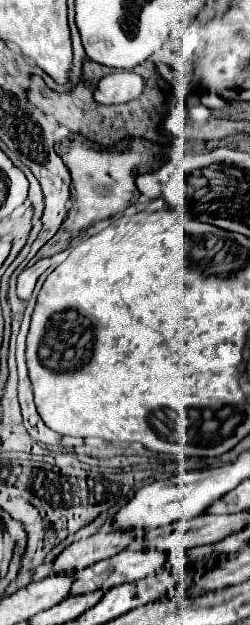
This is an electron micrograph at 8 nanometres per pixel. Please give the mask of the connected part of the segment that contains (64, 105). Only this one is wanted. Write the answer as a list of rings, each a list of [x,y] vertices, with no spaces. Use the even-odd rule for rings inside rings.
[[[147,59],[133,69],[135,73],[139,73],[145,79],[145,89],[137,99],[133,99],[125,105],[101,105],[93,99],[93,91],[97,89],[97,83],[111,71],[113,69],[109,69],[109,67],[97,65],[93,61],[85,61],[83,63],[83,81],[71,93],[55,93],[43,83],[41,77],[33,75],[31,85],[27,89],[27,97],[35,107],[45,111],[47,115],[53,115],[71,133],[81,133],[87,139],[91,139],[93,143],[103,145],[103,147],[113,147],[115,143],[119,143],[125,137],[141,137],[141,139],[149,139],[149,141],[159,141],[157,125],[169,113],[171,107],[159,107],[159,103],[169,103],[169,101],[163,99],[163,95],[167,95],[167,89],[163,91],[163,85],[161,85],[163,81],[161,81],[161,75],[155,71],[153,61]]]

